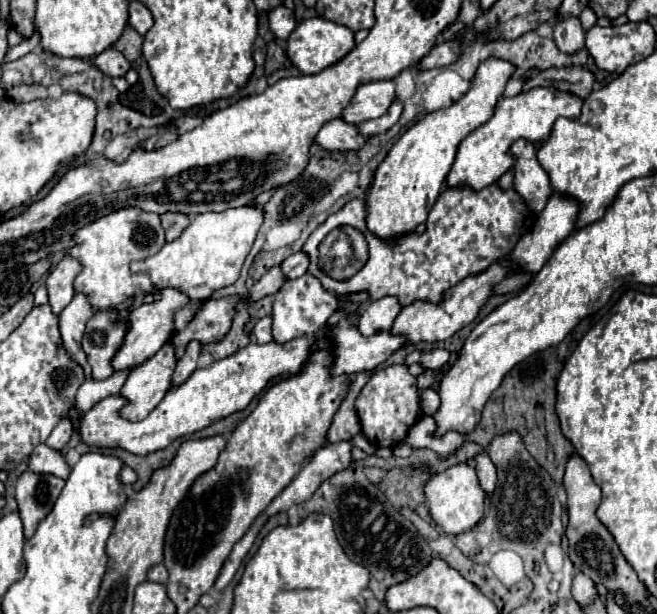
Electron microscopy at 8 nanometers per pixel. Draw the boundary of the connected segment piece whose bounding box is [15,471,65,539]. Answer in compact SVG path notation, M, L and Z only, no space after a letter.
M25 471L15 489L15 499L19 507L19 515L23 521L23 533L25 539L31 539L35 535L35 529L43 517L53 509L65 481L53 475L37 475Z

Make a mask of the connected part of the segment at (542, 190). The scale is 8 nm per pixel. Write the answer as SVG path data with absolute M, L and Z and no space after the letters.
M519 139L519 141L513 143L511 151L513 151L513 155L517 157L515 167L513 167L513 171L515 171L515 183L513 183L513 187L515 187L515 191L525 199L525 203L527 203L527 207L529 207L531 211L541 213L541 211L545 209L545 205L547 205L551 193L553 193L553 187L551 187L551 181L549 181L547 171L545 171L545 169L539 165L539 161L537 161L537 149L535 149L535 145L533 145L531 141Z

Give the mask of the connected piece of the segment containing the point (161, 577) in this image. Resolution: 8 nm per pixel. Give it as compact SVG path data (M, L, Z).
M159 563L159 565L151 567L149 573L147 573L147 579L155 581L155 583L167 583L167 569L165 569L165 565Z

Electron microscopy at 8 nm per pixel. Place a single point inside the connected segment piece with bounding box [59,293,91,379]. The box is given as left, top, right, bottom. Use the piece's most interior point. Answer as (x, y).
(72, 319)

